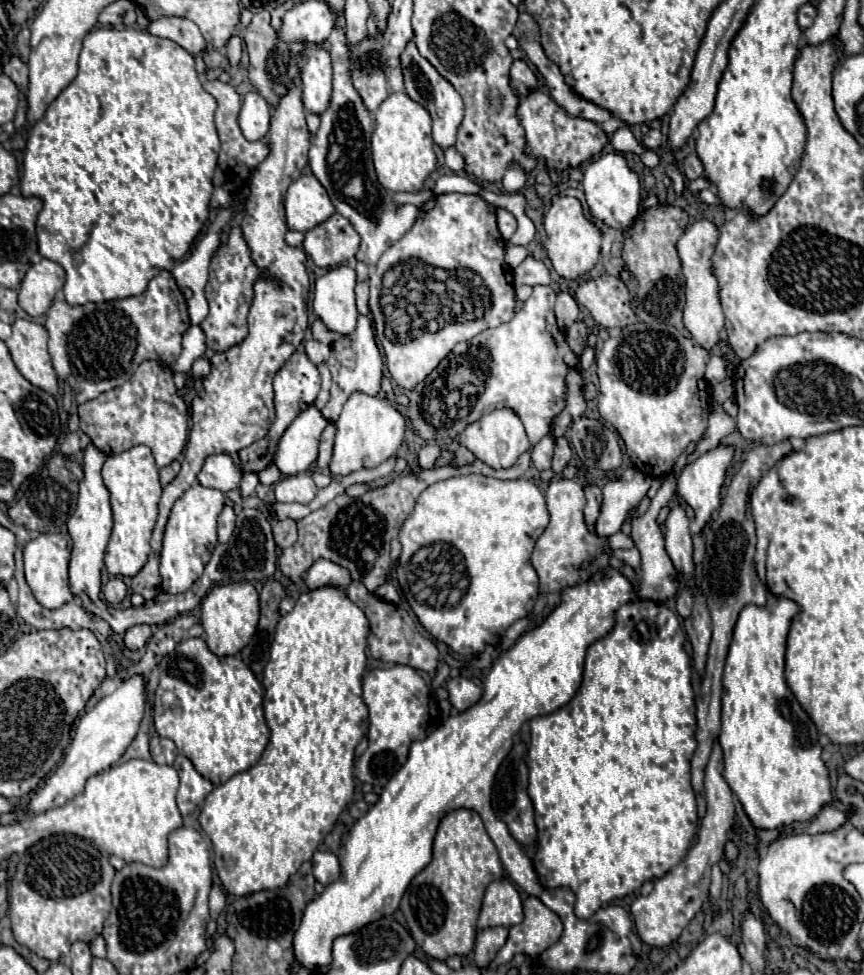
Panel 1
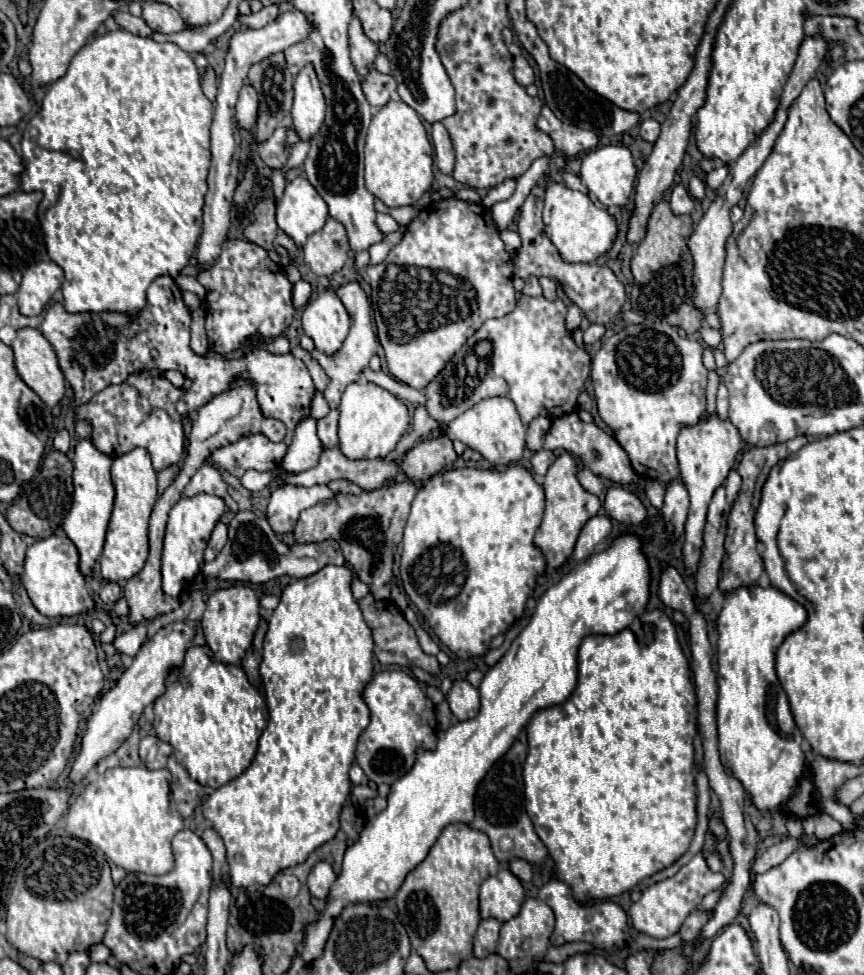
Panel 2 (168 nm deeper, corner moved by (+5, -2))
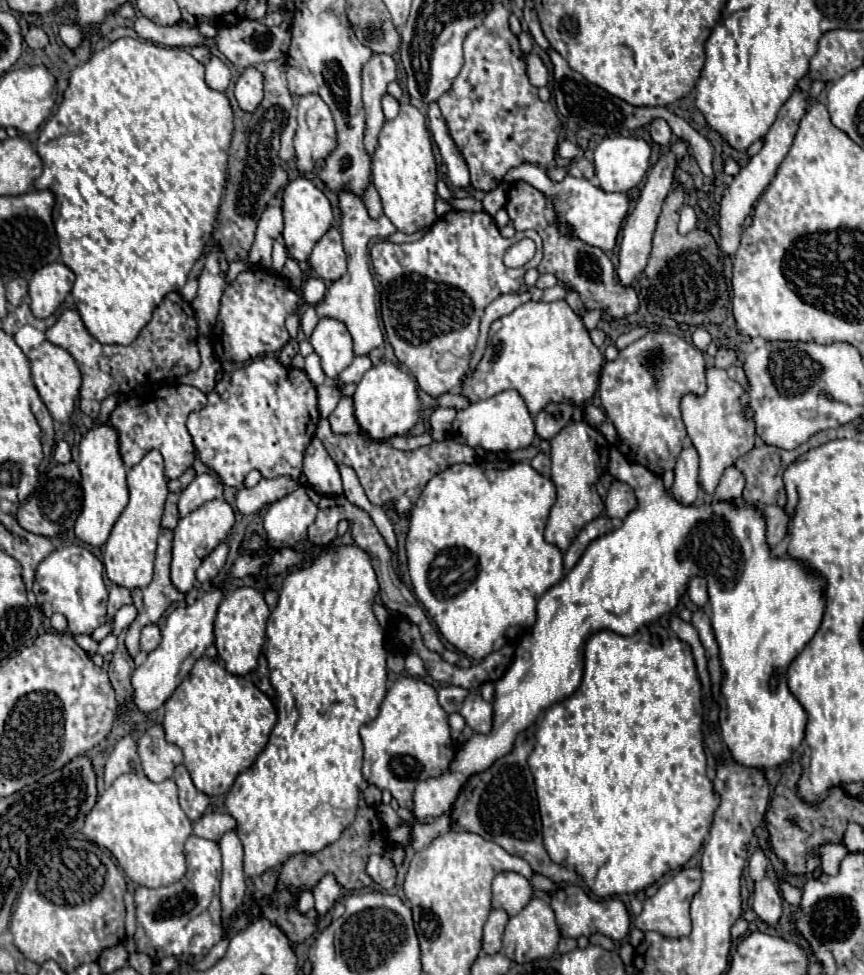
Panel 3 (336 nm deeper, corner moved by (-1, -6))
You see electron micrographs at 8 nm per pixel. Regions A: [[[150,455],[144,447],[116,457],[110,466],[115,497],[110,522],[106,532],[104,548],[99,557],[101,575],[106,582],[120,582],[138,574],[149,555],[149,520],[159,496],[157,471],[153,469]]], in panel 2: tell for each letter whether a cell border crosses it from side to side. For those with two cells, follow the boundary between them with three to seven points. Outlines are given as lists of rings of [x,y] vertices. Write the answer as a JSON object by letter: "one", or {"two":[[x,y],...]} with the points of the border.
{"A":"one"}

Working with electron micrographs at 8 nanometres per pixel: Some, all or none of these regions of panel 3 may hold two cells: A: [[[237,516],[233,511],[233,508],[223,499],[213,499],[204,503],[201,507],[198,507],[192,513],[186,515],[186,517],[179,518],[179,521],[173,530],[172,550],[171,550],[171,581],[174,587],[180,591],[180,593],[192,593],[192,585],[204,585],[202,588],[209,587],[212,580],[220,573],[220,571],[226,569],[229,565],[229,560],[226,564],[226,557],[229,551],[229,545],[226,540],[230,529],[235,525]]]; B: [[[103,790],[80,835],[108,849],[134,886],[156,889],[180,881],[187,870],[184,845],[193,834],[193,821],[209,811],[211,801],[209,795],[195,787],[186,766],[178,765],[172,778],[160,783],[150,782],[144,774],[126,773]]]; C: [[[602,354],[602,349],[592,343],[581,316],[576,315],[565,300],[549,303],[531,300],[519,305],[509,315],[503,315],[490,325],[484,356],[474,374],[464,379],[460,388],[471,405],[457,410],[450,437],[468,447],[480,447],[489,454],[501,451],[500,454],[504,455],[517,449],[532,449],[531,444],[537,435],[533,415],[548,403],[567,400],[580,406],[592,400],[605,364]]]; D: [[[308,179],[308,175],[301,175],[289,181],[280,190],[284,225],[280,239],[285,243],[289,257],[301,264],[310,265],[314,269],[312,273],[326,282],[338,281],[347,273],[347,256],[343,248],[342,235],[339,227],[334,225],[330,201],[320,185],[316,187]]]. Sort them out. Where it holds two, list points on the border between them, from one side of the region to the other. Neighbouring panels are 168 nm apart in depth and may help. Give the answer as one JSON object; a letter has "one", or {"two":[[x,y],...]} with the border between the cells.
{"A":{"two":[[225,541],[220,542],[202,559],[195,571],[195,579],[198,584]]},"B":{"two":[[172,778],[178,789],[178,804],[192,822]]},"C":{"two":[[471,404],[476,400],[488,398],[506,388],[513,388],[532,415]]},"D":{"two":[[333,224],[311,248],[307,263]]}}

